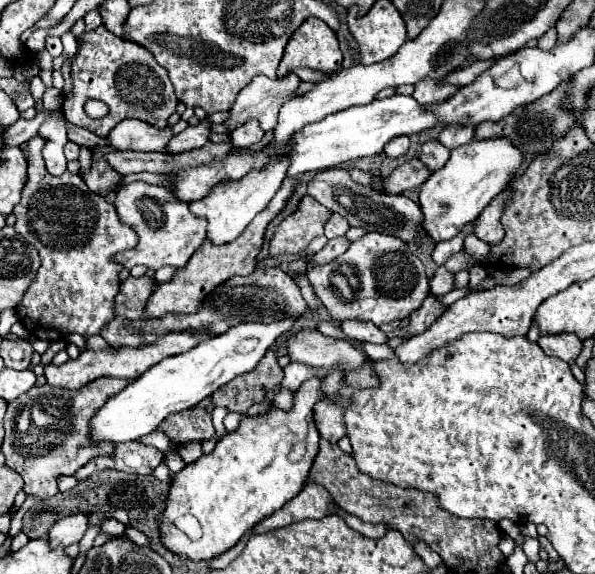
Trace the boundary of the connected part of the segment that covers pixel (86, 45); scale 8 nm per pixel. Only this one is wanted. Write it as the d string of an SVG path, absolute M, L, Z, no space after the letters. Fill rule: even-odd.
M103 25L83 33L77 43L79 51L71 63L73 87L63 97L61 105L69 123L99 137L107 137L109 131L123 119L141 119L155 127L167 125L167 119L171 113L175 113L179 101L175 97L167 69L161 67L145 47L109 33ZM89 99L103 101L109 107L109 113L101 119L89 119L85 113L85 103Z

